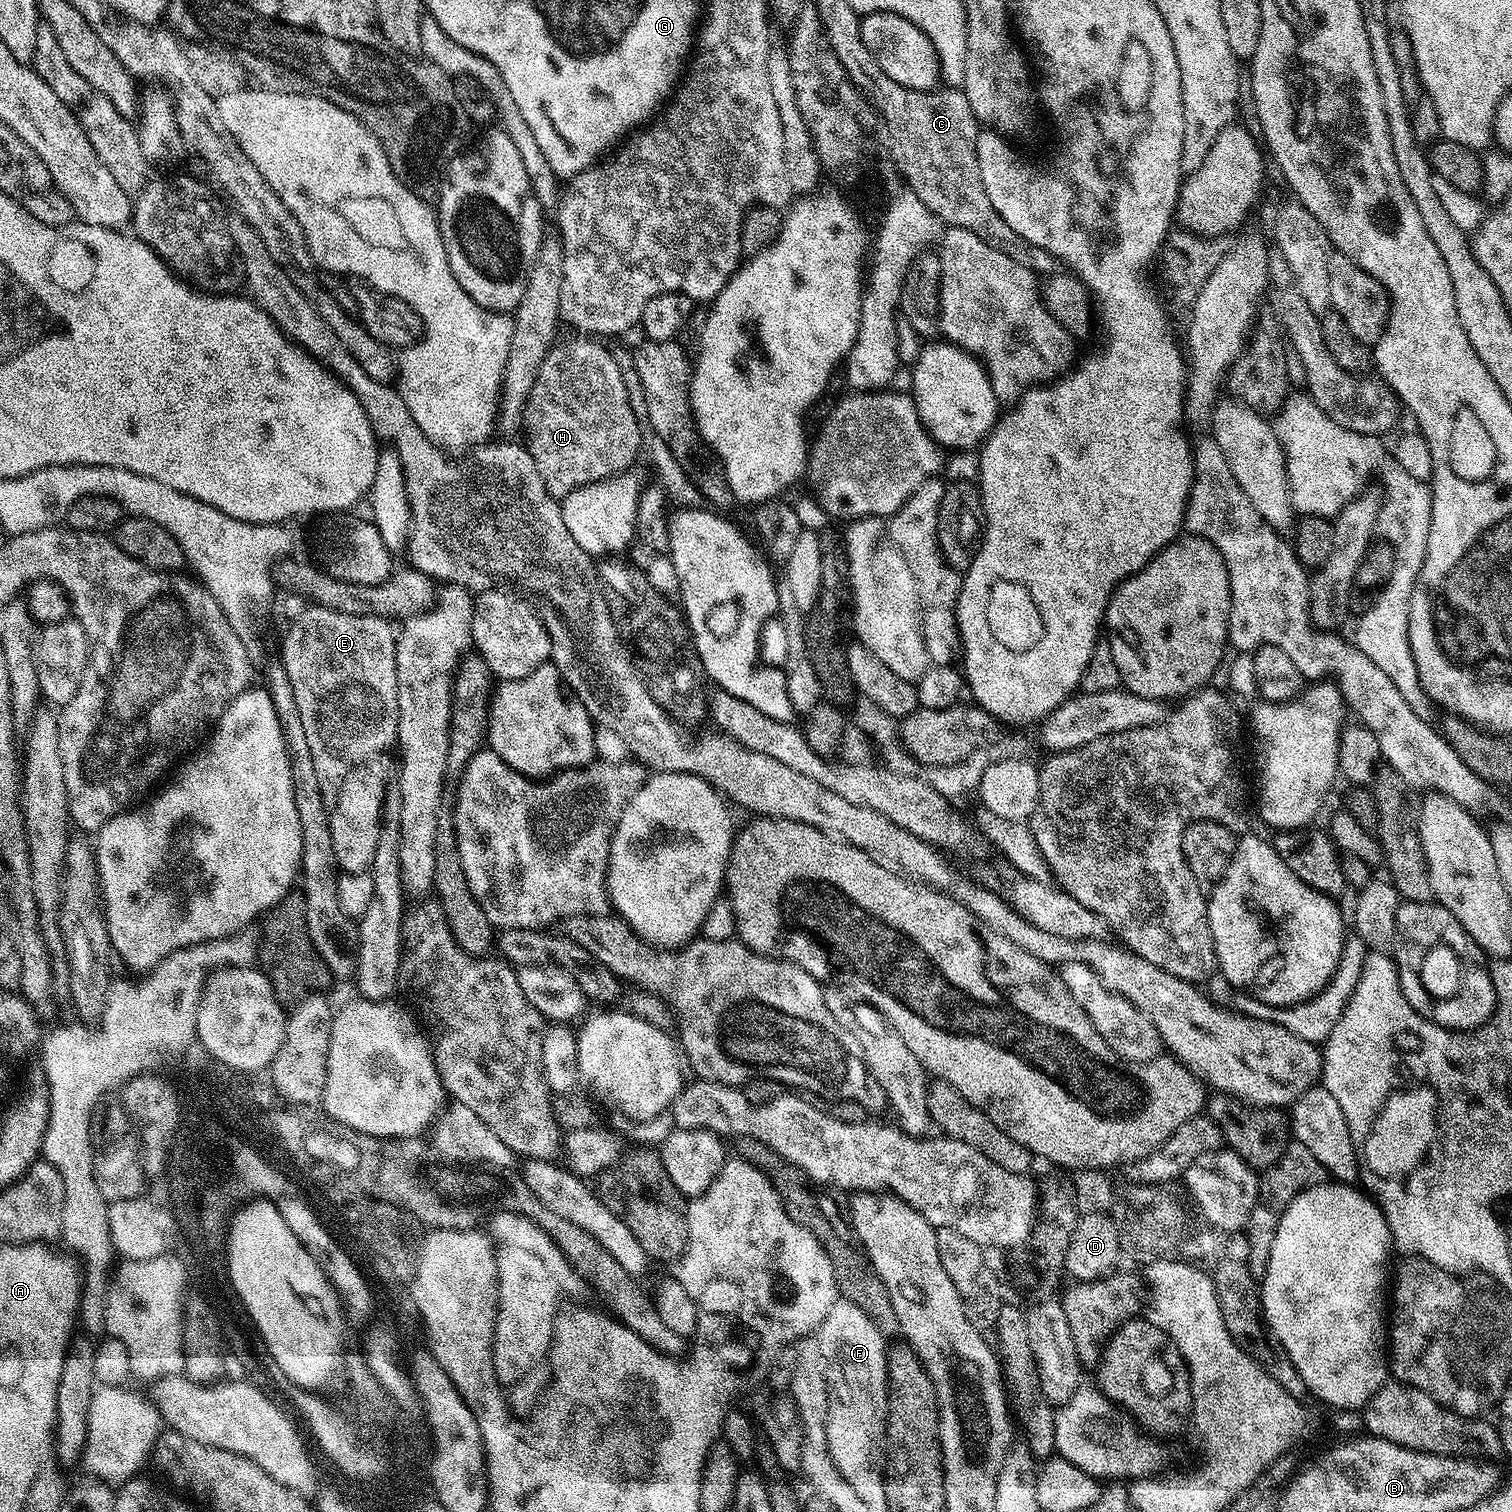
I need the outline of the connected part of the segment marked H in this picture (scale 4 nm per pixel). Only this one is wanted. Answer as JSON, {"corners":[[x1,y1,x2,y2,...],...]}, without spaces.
{"corners":[[590,338,576,339,580,340,559,343,548,353,524,409,524,442,528,453,535,462,547,492,559,500,582,485,629,471,643,447,644,430,642,426,640,428,639,417,634,414,629,400,619,359,600,345,603,343,599,341]]}

